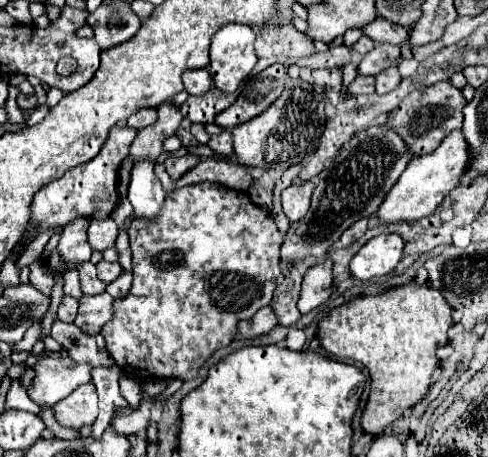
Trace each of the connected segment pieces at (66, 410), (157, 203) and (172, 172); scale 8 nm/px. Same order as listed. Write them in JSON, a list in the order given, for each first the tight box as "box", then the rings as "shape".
[{"box":[55,383,97,429],"shape":[[[87,383],[77,387],[73,395],[61,399],[55,407],[55,419],[65,427],[81,429],[83,425],[91,425],[97,419],[97,393],[95,385]]]},{"box":[129,161,165,221],"shape":[[[139,161],[131,171],[129,201],[133,205],[133,219],[155,221],[165,205],[165,191],[153,173],[153,163]]]},{"box":[165,155,199,181],"shape":[[[187,155],[187,157],[169,157],[165,161],[165,167],[167,167],[167,173],[173,181],[181,179],[187,171],[191,171],[195,165],[199,163],[199,157],[197,155]]]}]

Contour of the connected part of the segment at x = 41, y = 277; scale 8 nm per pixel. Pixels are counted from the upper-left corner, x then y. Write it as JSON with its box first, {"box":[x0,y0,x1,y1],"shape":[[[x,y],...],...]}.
{"box":[29,261,53,295],"shape":[[[37,261],[37,263],[33,263],[33,265],[31,265],[31,275],[29,275],[29,281],[31,281],[31,285],[35,285],[41,293],[51,295],[53,277],[45,273],[45,269],[41,267],[41,261]]]}

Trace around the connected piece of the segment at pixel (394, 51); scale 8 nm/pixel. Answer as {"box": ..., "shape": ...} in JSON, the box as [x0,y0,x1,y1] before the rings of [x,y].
{"box":[359,43,399,77],"shape":[[[377,43],[375,49],[369,51],[359,63],[359,73],[363,77],[375,77],[381,71],[393,67],[397,59],[399,59],[399,47],[389,45],[389,43],[381,43],[381,45]]]}

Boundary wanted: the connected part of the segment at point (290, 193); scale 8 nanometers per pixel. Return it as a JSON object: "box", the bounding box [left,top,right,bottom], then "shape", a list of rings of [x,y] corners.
{"box":[283,183,315,223],"shape":[[[305,183],[305,185],[291,185],[283,191],[283,211],[291,223],[299,221],[309,211],[313,189],[315,189],[313,183]]]}

